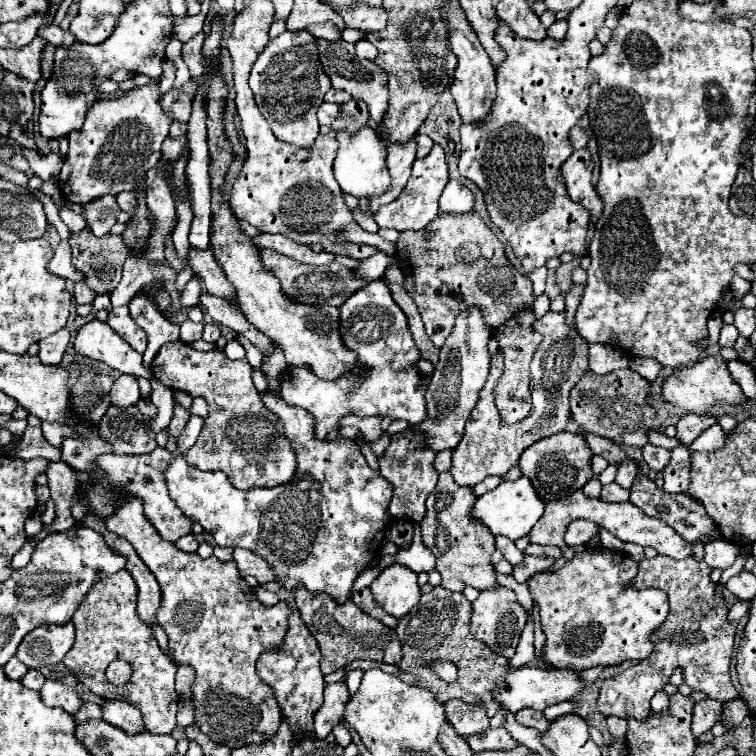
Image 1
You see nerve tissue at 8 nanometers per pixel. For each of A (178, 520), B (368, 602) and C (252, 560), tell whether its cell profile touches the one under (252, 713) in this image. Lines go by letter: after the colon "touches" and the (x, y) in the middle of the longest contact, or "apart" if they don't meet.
A: touches (143, 513)
B: apart
C: touches (238, 568)

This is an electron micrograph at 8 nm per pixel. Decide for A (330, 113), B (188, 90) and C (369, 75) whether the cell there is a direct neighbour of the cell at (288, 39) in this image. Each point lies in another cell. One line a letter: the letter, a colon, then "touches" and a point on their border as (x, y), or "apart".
A: touches (316, 113)
B: apart
C: touches (321, 63)

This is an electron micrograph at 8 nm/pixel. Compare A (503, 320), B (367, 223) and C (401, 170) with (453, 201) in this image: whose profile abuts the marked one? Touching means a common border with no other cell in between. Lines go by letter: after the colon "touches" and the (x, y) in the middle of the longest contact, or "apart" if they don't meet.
A: touches (456, 213)
B: apart
C: apart

